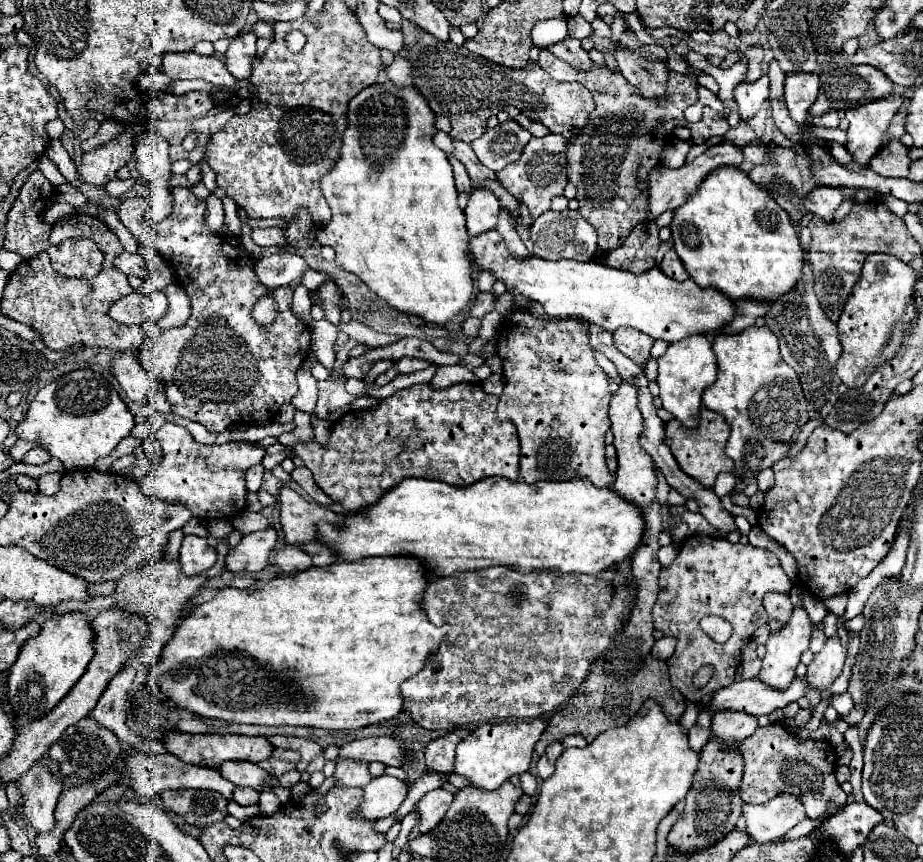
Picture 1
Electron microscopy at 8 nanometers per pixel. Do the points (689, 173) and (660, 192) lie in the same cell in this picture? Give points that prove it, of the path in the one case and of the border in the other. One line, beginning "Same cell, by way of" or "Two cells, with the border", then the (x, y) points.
Same cell, by way of (671, 177)

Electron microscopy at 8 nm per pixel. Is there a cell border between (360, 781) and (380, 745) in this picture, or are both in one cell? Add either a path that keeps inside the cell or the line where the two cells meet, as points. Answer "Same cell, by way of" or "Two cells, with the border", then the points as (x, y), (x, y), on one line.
Two cells, with the border (334, 776), (334, 772), (336, 772), (336, 766), (338, 765), (338, 762), (340, 760), (357, 760), (358, 762), (368, 763)

